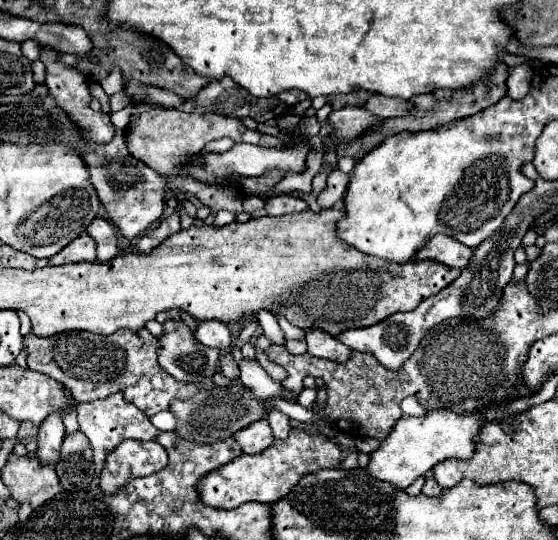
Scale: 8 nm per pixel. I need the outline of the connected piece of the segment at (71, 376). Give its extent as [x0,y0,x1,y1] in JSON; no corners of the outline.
[22,329,212,415]

